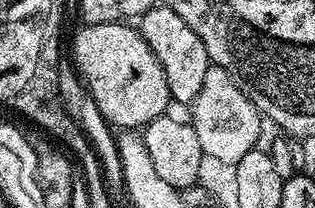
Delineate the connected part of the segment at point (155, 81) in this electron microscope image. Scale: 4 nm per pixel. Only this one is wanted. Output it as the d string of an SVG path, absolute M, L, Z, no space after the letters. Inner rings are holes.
M128 22L118 24L107 24L106 26L90 26L89 24L77 27L76 37L72 40L72 56L74 67L84 85L88 89L89 94L94 98L94 102L98 106L98 110L102 110L102 118L106 118L108 123L116 130L140 130L144 125L150 123L154 118L165 115L169 111L168 104L172 100L170 90L166 86L166 74L162 74L162 66L158 62L158 58L154 58L154 54L150 50L150 46L146 46L146 42L141 38L139 31L135 27L132 28Z

